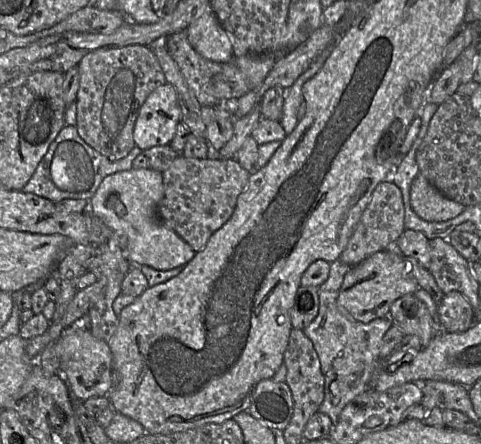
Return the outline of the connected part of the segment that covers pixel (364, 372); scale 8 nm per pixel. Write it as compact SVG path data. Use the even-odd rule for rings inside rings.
M320 291L318 314L303 329L317 352L325 379L324 400L318 412L328 415L333 426L344 407L371 387L371 376L380 363L384 334L393 325L388 317L362 323L346 316L337 306L337 296L338 291Z

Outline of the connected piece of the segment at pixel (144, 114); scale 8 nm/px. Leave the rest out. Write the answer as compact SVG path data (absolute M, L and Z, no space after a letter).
M168 82L149 94L139 110L133 130L135 145L141 150L169 145L181 122L177 92Z

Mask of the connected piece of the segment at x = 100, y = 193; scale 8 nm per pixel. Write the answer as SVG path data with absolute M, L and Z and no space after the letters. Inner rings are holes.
M132 168L106 176L89 200L90 211L94 216L113 232L126 236L126 255L133 266L144 265L166 271L185 266L196 254L187 242L158 219L156 209L163 196L162 172Z

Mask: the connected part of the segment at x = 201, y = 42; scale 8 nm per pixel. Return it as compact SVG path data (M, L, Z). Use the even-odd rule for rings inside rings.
M211 5L185 31L192 47L204 58L219 63L234 62L231 41Z

